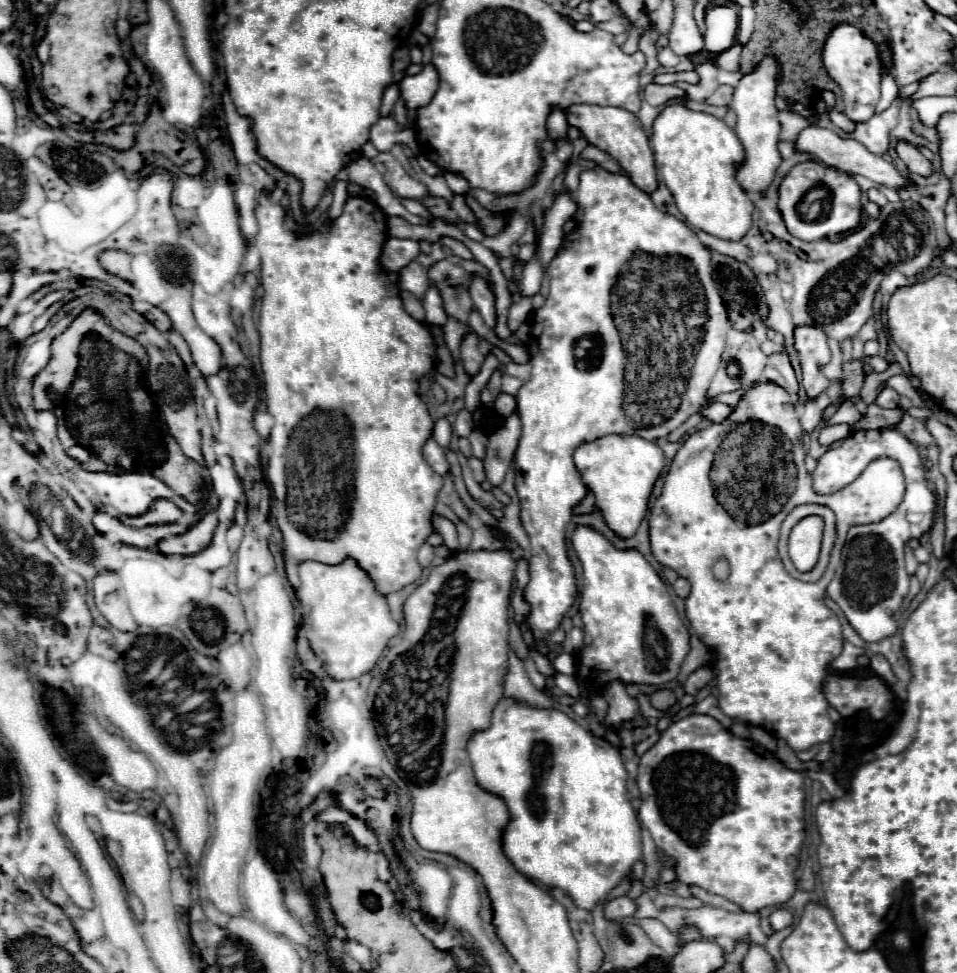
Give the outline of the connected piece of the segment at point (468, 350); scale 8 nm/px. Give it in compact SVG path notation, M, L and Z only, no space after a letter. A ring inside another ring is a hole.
M466 335L466 337L464 337L464 343L462 343L460 353L462 353L460 359L462 359L462 365L464 365L466 373L468 373L470 377L474 377L474 375L480 371L482 361L484 361L484 355L482 355L480 349L478 349L478 339L476 339L476 335Z

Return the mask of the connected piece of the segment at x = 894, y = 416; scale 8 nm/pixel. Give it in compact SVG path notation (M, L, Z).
M876 403L868 405L868 411L864 413L862 421L854 423L854 429L882 429L882 427L892 427L898 425L902 419L902 411L896 409L882 409Z

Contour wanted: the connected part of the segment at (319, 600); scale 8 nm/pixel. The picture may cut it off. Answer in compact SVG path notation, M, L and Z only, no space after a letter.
M344 559L338 565L326 565L318 561L302 561L298 565L300 575L300 589L296 591L298 601L302 605L302 627L306 631L306 637L314 649L314 653L324 661L324 667L332 679L356 679L364 673L370 673L374 663L380 659L384 647L392 637L398 635L400 627L392 619L386 595L378 593L374 587L374 581L354 559Z

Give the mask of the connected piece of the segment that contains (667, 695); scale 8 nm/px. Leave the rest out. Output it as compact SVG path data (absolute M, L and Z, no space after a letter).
M660 689L650 695L650 705L660 711L668 711L672 705L676 705L676 697L670 689Z

